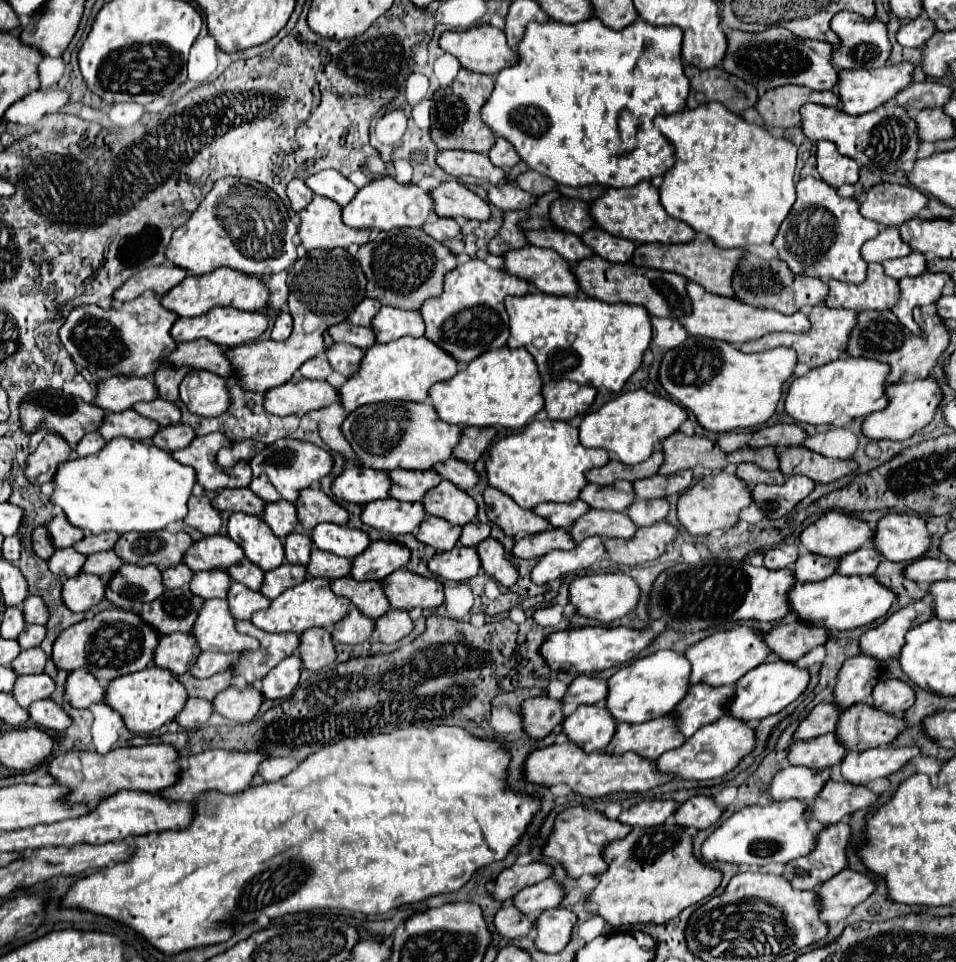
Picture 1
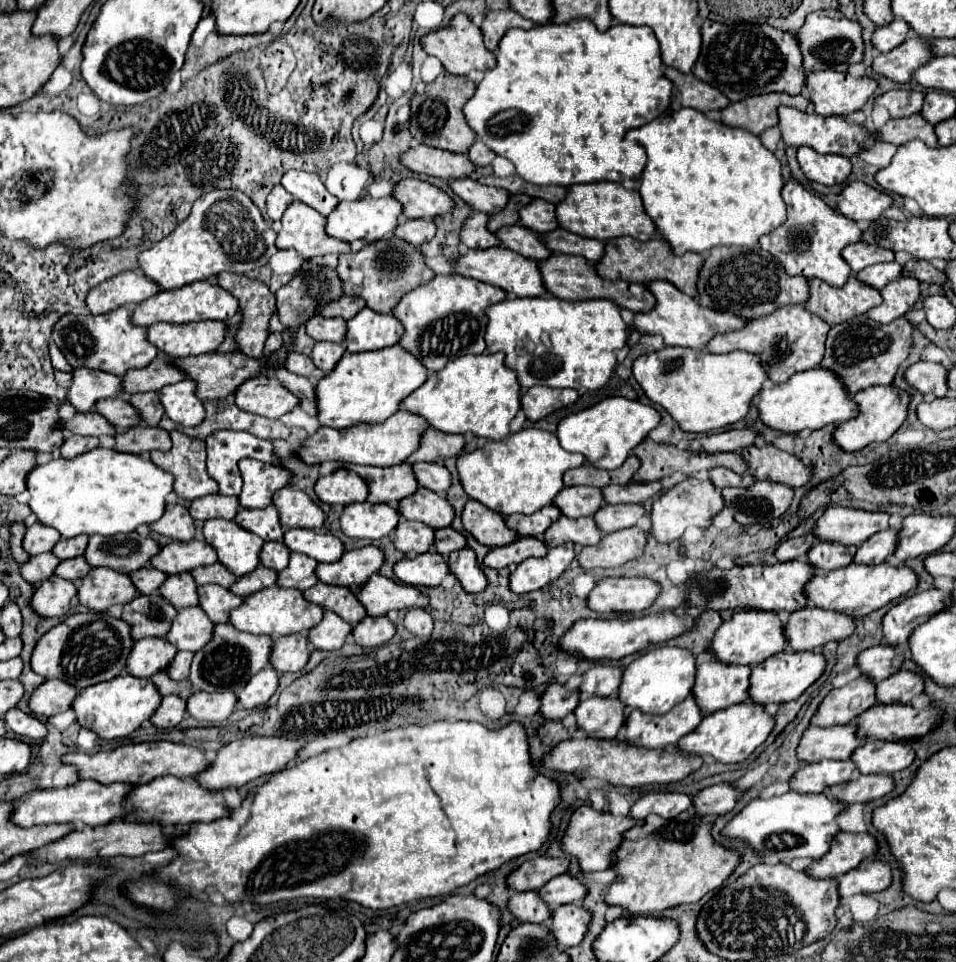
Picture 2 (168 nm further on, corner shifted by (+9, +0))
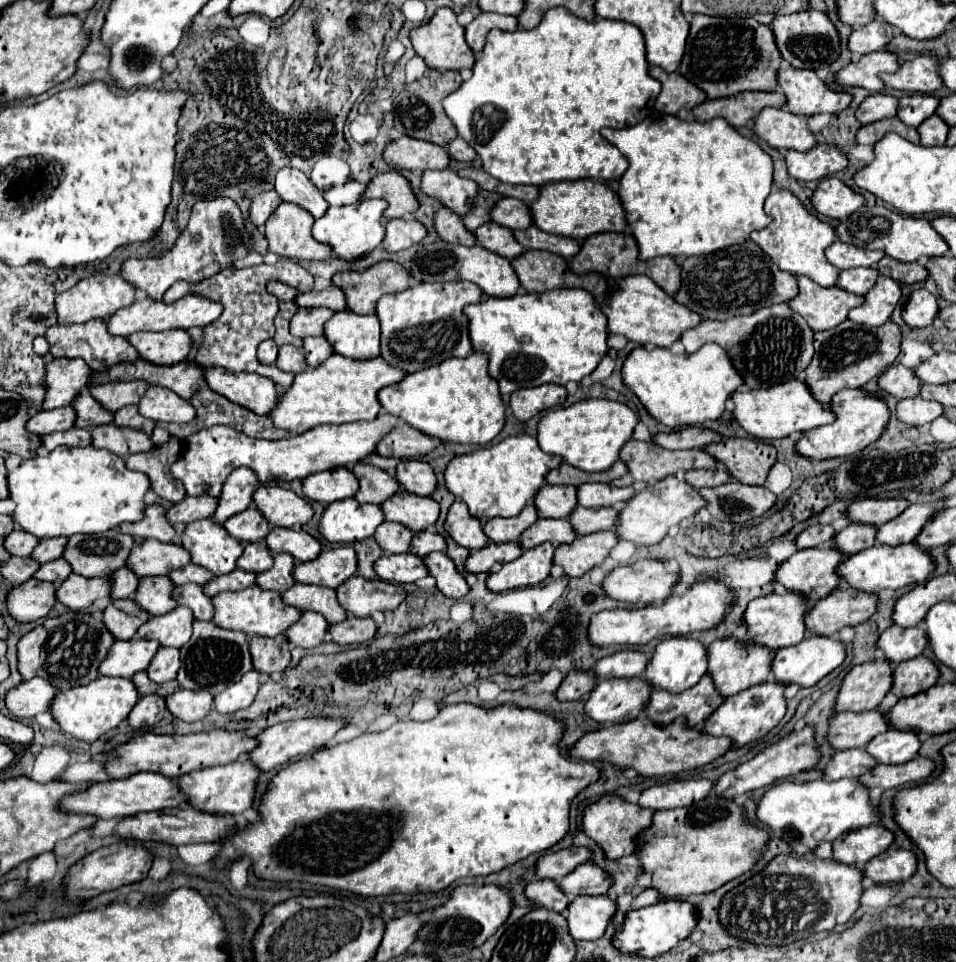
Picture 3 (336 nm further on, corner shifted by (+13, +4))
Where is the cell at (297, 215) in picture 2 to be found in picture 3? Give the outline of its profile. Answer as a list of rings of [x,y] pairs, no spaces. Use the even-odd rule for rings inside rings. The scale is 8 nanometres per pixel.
[[[281,202],[265,222],[265,238],[269,252],[297,260],[327,260],[331,248],[311,238],[313,216],[307,210]]]

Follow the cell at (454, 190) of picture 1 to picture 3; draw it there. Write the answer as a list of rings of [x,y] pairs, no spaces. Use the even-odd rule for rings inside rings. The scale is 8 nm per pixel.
[[[385,172],[377,174],[361,194],[361,200],[367,198],[383,198],[387,200],[387,210],[383,212],[385,218],[403,218],[417,210],[417,198],[409,188],[409,182],[399,172]]]

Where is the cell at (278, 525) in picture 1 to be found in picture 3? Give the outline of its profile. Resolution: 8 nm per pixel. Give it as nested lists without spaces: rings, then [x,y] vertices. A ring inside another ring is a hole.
[[[249,506],[247,510],[231,516],[227,522],[223,522],[223,528],[227,528],[229,536],[247,544],[247,542],[263,540],[269,532],[269,522],[255,506]]]

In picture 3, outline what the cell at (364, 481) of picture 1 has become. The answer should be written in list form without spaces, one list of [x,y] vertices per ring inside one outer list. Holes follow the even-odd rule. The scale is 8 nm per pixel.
[[[335,468],[325,472],[315,472],[303,480],[303,494],[323,506],[351,498],[359,490],[357,478],[349,468]]]

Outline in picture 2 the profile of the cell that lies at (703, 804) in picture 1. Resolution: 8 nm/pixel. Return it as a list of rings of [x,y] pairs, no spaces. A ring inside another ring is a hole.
[[[731,784],[709,786],[709,788],[701,790],[697,796],[693,796],[693,810],[699,816],[707,816],[707,814],[723,816],[733,810],[739,796],[741,796],[741,792],[735,790]]]

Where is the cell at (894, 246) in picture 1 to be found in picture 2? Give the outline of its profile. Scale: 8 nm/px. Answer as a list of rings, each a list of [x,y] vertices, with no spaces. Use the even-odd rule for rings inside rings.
[[[855,242],[843,248],[843,258],[851,266],[853,272],[861,272],[863,268],[879,262],[891,262],[895,258],[893,250],[883,250],[881,246],[867,244],[867,242]]]

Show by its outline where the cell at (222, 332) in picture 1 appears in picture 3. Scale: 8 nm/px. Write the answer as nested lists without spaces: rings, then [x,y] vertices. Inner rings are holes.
[[[167,330],[167,332],[139,332],[127,338],[141,360],[147,360],[157,366],[171,366],[183,362],[191,348],[191,338],[185,330]]]

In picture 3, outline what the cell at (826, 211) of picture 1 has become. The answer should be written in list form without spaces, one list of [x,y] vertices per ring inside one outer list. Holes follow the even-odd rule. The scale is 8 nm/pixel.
[[[775,190],[765,200],[765,212],[771,216],[771,224],[763,230],[751,232],[751,240],[761,246],[763,252],[785,272],[793,276],[807,276],[819,286],[833,286],[839,270],[825,258],[825,248],[835,242],[835,228],[821,222],[817,216],[807,212],[789,190]]]

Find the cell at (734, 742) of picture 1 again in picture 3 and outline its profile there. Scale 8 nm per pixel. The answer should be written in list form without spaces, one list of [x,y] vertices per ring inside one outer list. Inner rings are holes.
[[[769,680],[763,686],[751,686],[751,690],[741,690],[739,694],[733,694],[731,698],[723,700],[723,704],[707,718],[701,730],[713,736],[729,736],[733,738],[735,746],[759,740],[769,730],[773,730],[787,712],[787,702],[783,696],[785,688],[787,686],[779,686],[779,682]]]

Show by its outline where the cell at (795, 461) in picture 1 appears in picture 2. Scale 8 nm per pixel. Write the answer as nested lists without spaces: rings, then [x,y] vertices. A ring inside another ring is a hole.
[[[773,444],[749,446],[743,450],[755,480],[773,480],[787,486],[805,486],[811,480],[811,466],[799,462],[795,454],[787,454]]]

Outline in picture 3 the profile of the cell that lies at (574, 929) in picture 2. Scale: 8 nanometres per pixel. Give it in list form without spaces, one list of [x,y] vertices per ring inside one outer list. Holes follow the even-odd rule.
[[[577,896],[567,908],[569,932],[575,940],[597,940],[605,934],[617,904],[607,896]]]

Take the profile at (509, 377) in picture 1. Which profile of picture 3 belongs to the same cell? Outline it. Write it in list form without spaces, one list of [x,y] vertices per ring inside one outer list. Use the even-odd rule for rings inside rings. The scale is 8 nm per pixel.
[[[485,354],[449,358],[427,370],[407,374],[401,382],[379,390],[377,398],[385,412],[441,442],[483,446],[491,442],[505,424],[505,404],[499,396],[497,382],[487,374]]]

